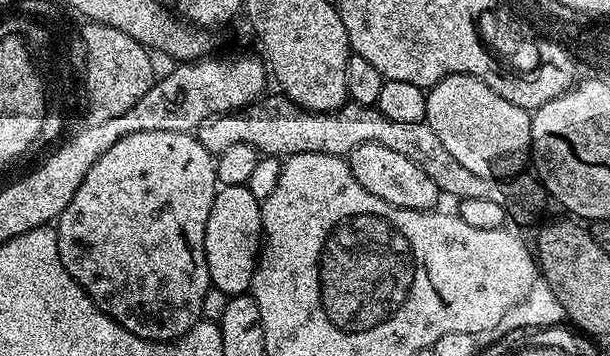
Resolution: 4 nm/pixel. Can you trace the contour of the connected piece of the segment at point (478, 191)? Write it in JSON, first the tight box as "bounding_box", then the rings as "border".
{"bounding_box":[195,94,547,225],"border":[[[283,94],[269,95],[262,95],[261,99],[237,112],[204,120],[195,130],[197,141],[214,154],[228,150],[230,146],[246,144],[262,156],[278,158],[288,158],[295,154],[331,154],[345,158],[351,150],[355,150],[355,146],[378,144],[415,162],[415,166],[419,166],[419,170],[423,170],[423,174],[427,174],[427,178],[435,182],[438,193],[445,195],[446,192],[447,195],[454,196],[454,201],[457,202],[467,198],[496,202],[498,206],[503,206],[506,217],[514,225],[531,223],[545,208],[547,193],[536,175],[500,177],[475,174],[448,152],[447,146],[439,142],[435,130],[431,130],[427,122],[394,122],[376,106],[352,102],[346,102],[336,112],[309,112]]]}

